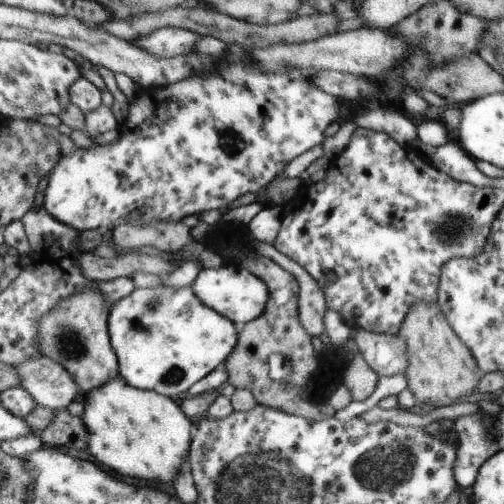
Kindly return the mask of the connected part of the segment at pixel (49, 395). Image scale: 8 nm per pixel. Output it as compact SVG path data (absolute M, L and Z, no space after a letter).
M45 355L31 357L14 366L25 387L36 400L37 405L54 411L67 409L82 393L69 371Z

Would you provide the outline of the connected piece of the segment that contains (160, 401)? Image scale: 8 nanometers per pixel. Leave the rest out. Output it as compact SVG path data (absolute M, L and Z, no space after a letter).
M117 376L112 382L105 383L104 387L96 388L86 396L85 412L82 419L88 428L88 450L95 462L111 472L119 474L121 478L137 478L151 484L159 482L173 482L181 472L186 456L192 448L192 438L195 434L195 424L171 397L157 394L131 386L123 377Z

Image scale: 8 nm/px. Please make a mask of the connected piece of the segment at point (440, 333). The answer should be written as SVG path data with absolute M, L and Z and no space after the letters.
M436 300L413 306L405 316L397 336L406 346L408 360L403 373L407 389L411 391L417 404L427 402L435 407L447 406L475 388L479 380L477 364L469 349L453 332L452 326L449 326L448 319Z

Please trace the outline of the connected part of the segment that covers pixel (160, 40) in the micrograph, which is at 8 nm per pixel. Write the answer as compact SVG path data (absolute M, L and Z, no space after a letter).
M163 27L135 39L132 43L153 56L173 58L193 52L199 37L199 34L187 29Z

